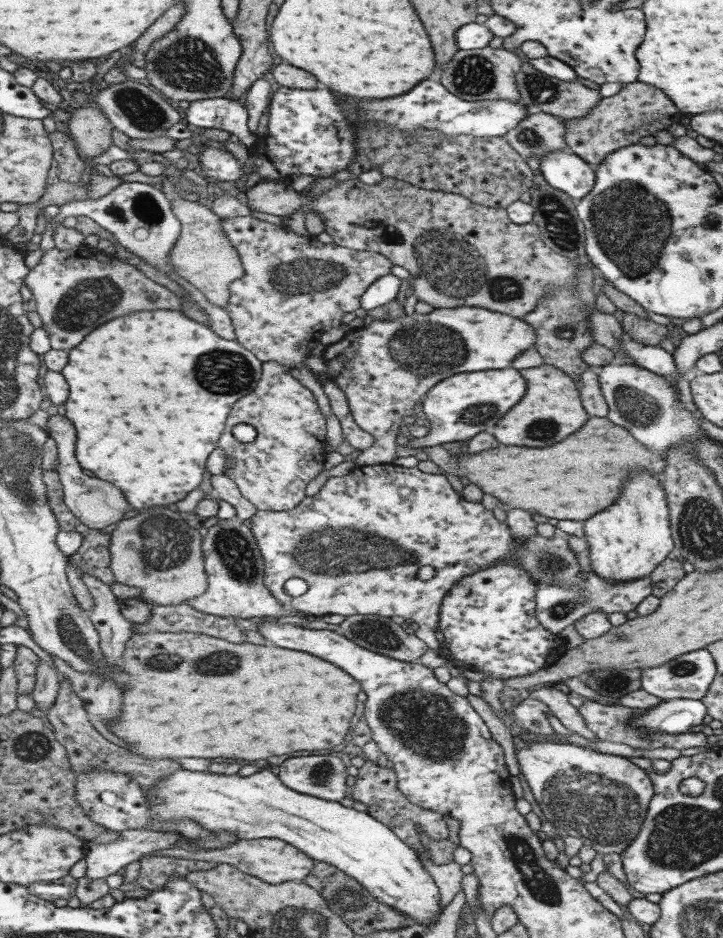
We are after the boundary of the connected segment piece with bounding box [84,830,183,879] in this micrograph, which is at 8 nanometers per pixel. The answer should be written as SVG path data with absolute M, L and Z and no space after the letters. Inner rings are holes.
M123 830L120 831L116 841L111 841L105 844L92 844L85 855L85 860L88 864L87 876L92 879L103 879L106 876L111 876L122 872L124 866L129 862L135 862L142 858L144 854L149 852L157 852L157 850L165 850L165 848L173 848L176 842L180 840L179 834L175 832L153 832L153 830Z

